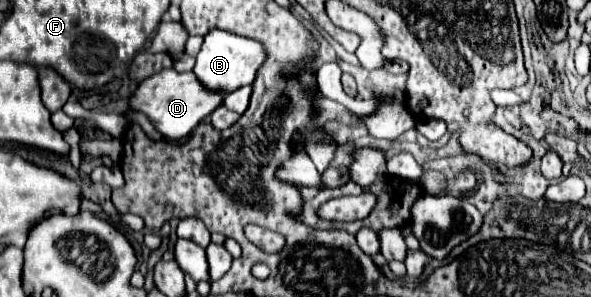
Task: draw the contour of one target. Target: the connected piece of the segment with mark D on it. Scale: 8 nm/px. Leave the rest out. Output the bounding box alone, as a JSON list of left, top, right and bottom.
[128,69,224,141]

